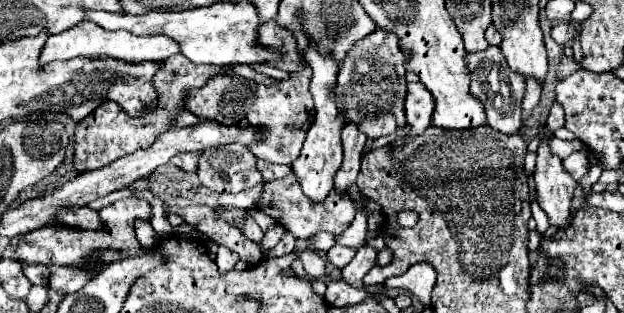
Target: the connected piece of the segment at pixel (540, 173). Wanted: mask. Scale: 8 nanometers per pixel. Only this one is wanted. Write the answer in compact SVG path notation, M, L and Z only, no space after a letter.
M546 130L546 136L538 148L538 160L534 170L534 186L538 194L540 208L548 214L548 220L558 230L570 228L572 224L572 192L576 188L576 182L568 172L562 168L562 160L554 156L546 144L546 138L552 136L550 130Z

